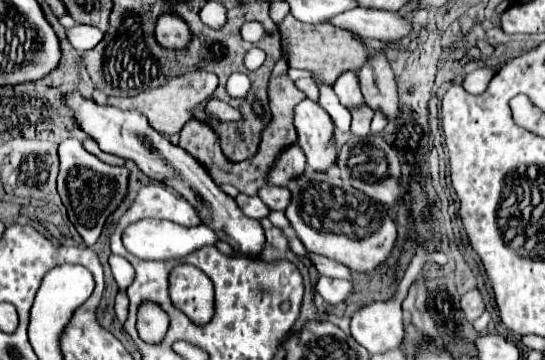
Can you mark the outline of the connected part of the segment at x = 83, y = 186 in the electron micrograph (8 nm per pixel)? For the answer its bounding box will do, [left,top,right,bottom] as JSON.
[58,138,130,244]

